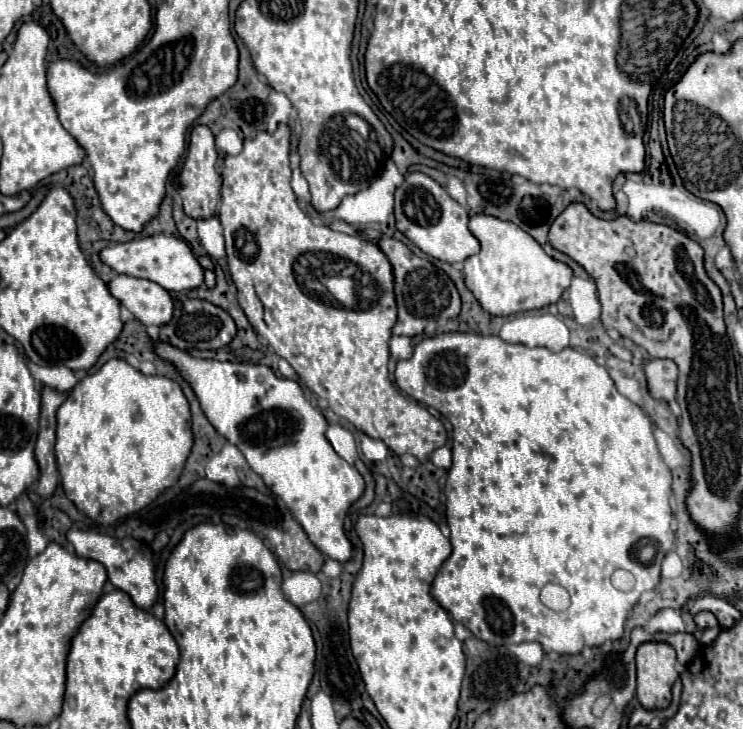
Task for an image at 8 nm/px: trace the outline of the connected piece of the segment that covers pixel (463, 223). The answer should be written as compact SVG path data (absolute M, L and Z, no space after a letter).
M409 172L405 182L395 190L395 218L397 228L425 254L445 260L449 264L463 262L479 252L479 240L471 234L467 210L453 200L443 186L421 172Z

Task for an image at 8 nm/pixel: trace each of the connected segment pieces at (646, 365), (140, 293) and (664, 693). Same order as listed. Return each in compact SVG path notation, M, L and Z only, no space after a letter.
M649 358L643 362L643 372L647 378L647 390L655 400L673 400L675 398L675 380L677 364L673 360Z
M117 274L107 286L111 296L115 296L121 306L133 312L133 316L145 326L163 326L173 316L173 300L169 292L151 280Z
M645 642L637 648L637 698L643 708L667 708L671 702L671 686L679 678L675 668L677 654L667 642Z

